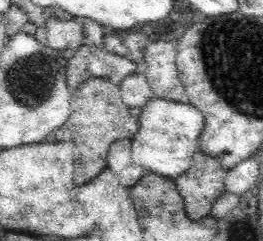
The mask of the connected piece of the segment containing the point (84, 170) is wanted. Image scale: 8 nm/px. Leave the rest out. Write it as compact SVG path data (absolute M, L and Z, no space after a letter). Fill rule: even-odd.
M90 78L79 84L71 94L69 118L56 130L47 134L47 142L67 142L73 140L75 148L75 184L87 184L103 169L107 168L108 148L116 140L128 138L139 130L138 119L129 113L129 107L123 103L119 87L102 78Z

